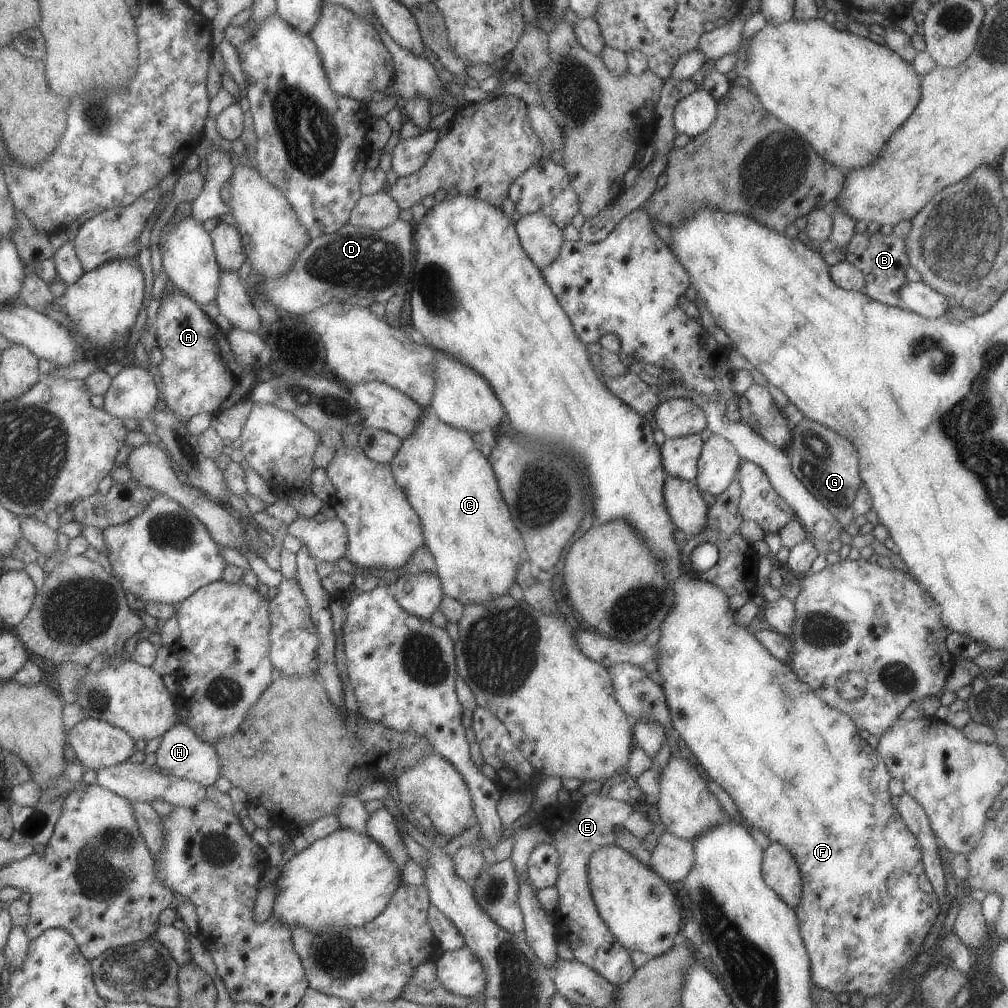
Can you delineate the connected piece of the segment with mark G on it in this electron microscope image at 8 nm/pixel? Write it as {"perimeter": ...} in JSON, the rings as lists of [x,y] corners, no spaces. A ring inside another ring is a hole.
{"perimeter":[[[805,417],[795,426],[791,426],[790,443],[787,454],[793,476],[809,490],[811,496],[817,498],[825,506],[844,529],[847,529],[855,516],[850,507],[851,502],[853,502],[859,486],[863,486],[863,482],[859,478],[855,448],[851,446],[849,440],[845,440],[837,432]]]}

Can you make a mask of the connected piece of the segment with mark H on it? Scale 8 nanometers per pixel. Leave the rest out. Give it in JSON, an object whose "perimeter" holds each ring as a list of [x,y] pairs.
{"perimeter":[[[177,723],[163,734],[159,745],[154,752],[155,766],[167,774],[189,782],[196,782],[208,787],[219,777],[219,757],[215,754],[214,746],[195,736],[187,725]]]}

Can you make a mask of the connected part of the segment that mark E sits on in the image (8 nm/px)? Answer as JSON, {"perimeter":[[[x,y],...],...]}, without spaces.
{"perimeter":[[[590,793],[581,796],[573,801],[572,807],[572,810],[565,810],[565,820],[561,818],[561,814],[559,814],[557,820],[555,820],[555,818],[549,820],[549,822],[551,822],[549,828],[553,826],[553,834],[551,837],[546,838],[555,846],[557,854],[559,854],[557,878],[553,883],[555,888],[557,888],[559,896],[557,914],[559,914],[559,918],[562,919],[557,919],[555,922],[557,928],[559,928],[559,932],[561,932],[561,939],[568,944],[576,961],[579,961],[583,966],[587,966],[587,968],[590,968],[593,972],[597,972],[601,978],[607,980],[607,982],[611,982],[613,986],[623,986],[623,984],[627,984],[628,980],[631,980],[631,977],[635,974],[635,968],[627,953],[628,950],[622,944],[619,944],[619,941],[611,934],[611,931],[605,926],[603,920],[599,918],[599,914],[591,898],[589,884],[587,884],[587,882],[589,882],[589,880],[587,880],[587,862],[589,862],[591,854],[593,854],[595,850],[599,850],[601,846],[609,846],[609,844],[615,845],[615,834],[613,831],[615,826],[627,830],[627,832],[630,832],[631,836],[635,836],[637,840],[645,840],[645,836],[647,836],[649,830],[651,830],[651,824],[649,824],[649,818],[646,818],[643,812],[635,810],[631,804],[621,802],[621,800],[603,798],[599,796],[599,793]]]}

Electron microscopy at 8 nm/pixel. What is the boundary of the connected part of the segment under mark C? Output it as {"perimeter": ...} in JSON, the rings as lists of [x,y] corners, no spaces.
{"perimeter":[[[423,407],[423,410],[421,410],[421,418],[419,418],[415,430],[401,441],[401,446],[399,446],[399,450],[397,450],[395,456],[391,459],[390,466],[397,486],[403,490],[405,496],[407,496],[407,502],[409,502],[411,508],[419,517],[424,544],[435,560],[437,566],[435,573],[439,577],[443,596],[458,600],[459,604],[463,606],[467,606],[467,604],[483,604],[483,602],[489,602],[489,600],[493,600],[497,596],[507,596],[509,594],[509,588],[516,582],[515,572],[517,572],[517,566],[525,558],[525,546],[521,534],[519,534],[519,531],[513,526],[513,522],[511,522],[509,509],[501,496],[497,479],[493,474],[493,470],[491,470],[491,464],[489,464],[488,458],[485,458],[477,446],[475,446],[471,434],[465,432],[465,430],[453,428],[453,426],[441,422],[430,407]]]}

